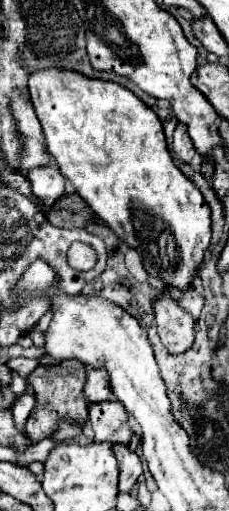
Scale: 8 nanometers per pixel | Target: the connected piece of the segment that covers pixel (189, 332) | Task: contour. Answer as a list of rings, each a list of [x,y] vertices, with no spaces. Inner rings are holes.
[[[169,295],[155,301],[155,321],[163,345],[173,353],[185,353],[195,341],[195,323],[189,313],[185,313]]]

